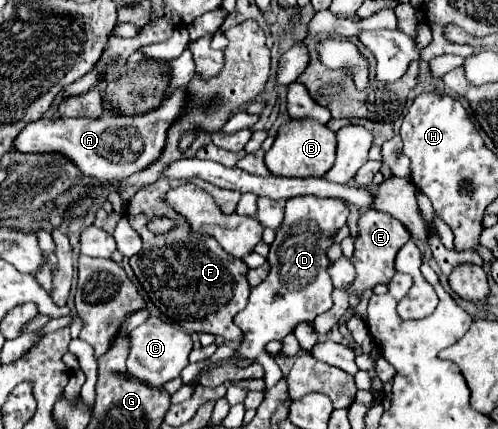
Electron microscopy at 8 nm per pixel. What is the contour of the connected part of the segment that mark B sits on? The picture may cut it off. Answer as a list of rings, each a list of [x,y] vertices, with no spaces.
[[[290,120],[280,130],[272,144],[272,148],[266,152],[266,166],[270,174],[274,176],[286,176],[286,178],[322,178],[334,164],[334,152],[336,152],[336,134],[322,124],[316,124],[316,120]]]

